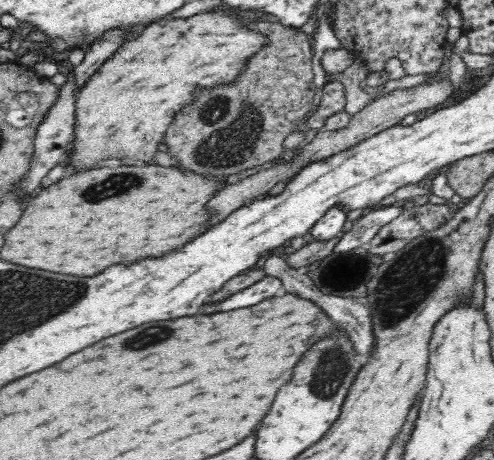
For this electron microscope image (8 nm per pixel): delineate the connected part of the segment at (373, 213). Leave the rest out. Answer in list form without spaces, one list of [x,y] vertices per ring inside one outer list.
[[[391,205],[367,210],[364,215],[353,222],[350,231],[344,232],[341,240],[335,245],[333,253],[350,251],[354,247],[368,243],[384,225],[388,225],[402,213],[402,207],[403,205],[401,207]]]

